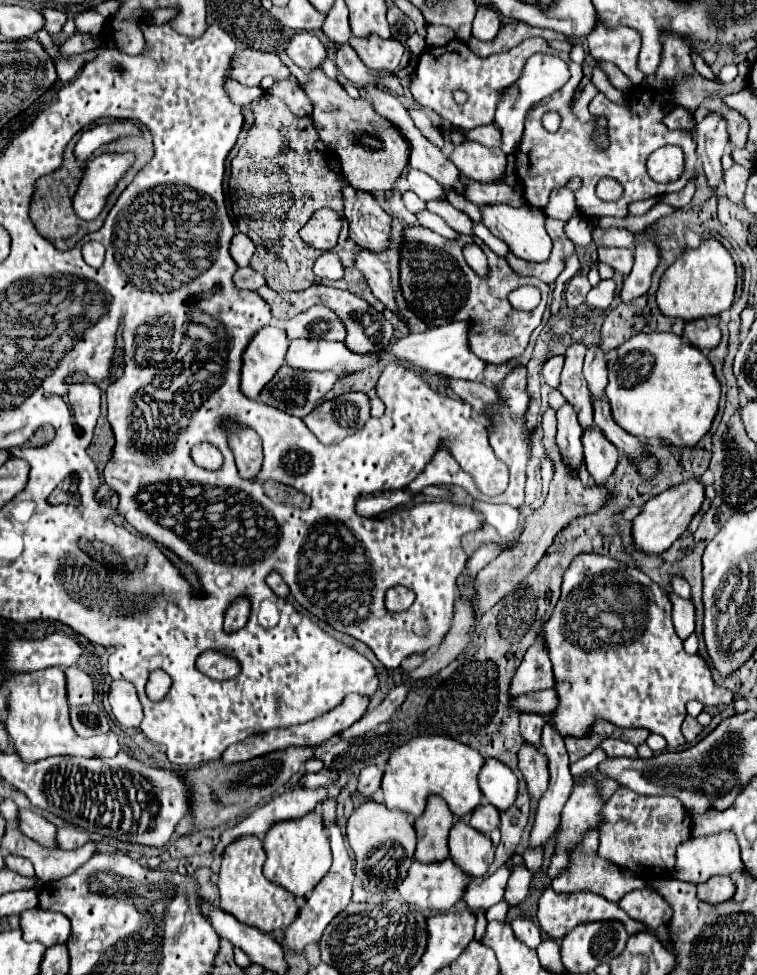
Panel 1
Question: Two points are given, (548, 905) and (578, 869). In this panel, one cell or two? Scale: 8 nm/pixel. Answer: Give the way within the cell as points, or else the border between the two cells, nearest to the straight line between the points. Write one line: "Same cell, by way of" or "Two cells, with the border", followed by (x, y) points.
Two cells, with the border (550, 887), (553, 887), (555, 892), (562, 895), (592, 892), (594, 895), (599, 895), (605, 898), (605, 900), (609, 900), (609, 902), (618, 903)

